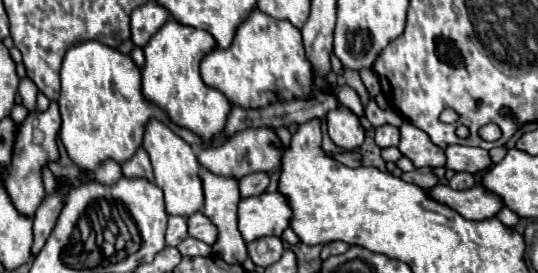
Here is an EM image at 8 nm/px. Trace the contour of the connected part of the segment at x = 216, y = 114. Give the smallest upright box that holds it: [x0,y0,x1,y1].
[142,20,230,142]

